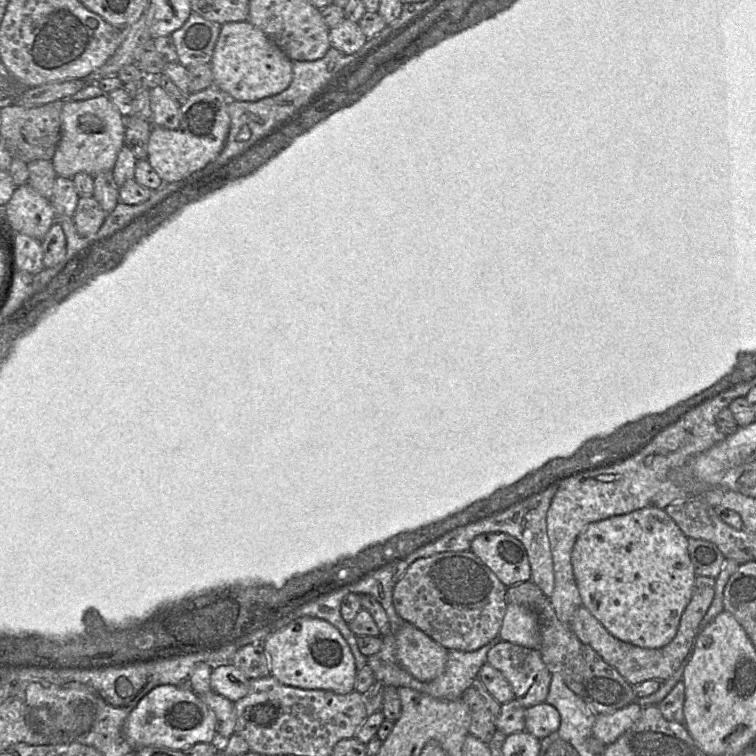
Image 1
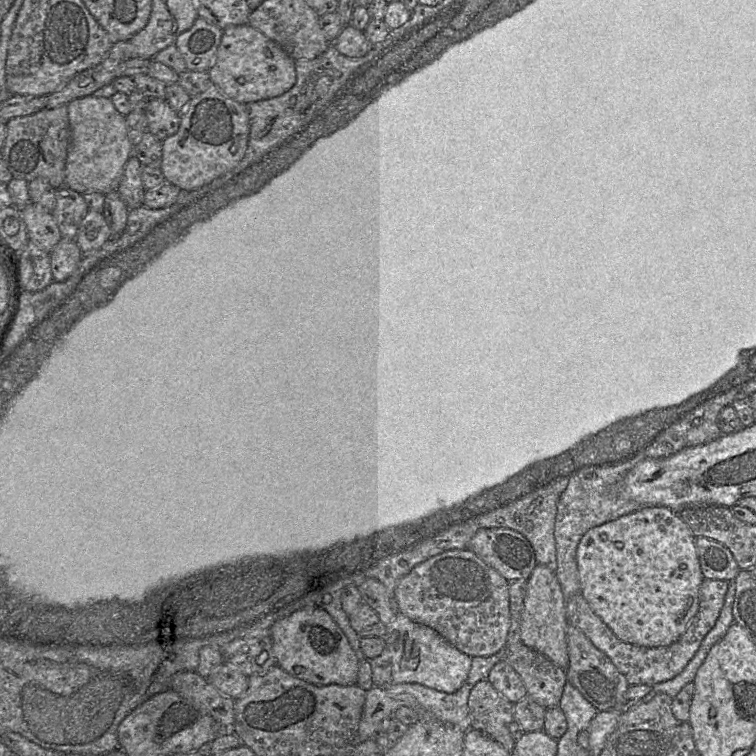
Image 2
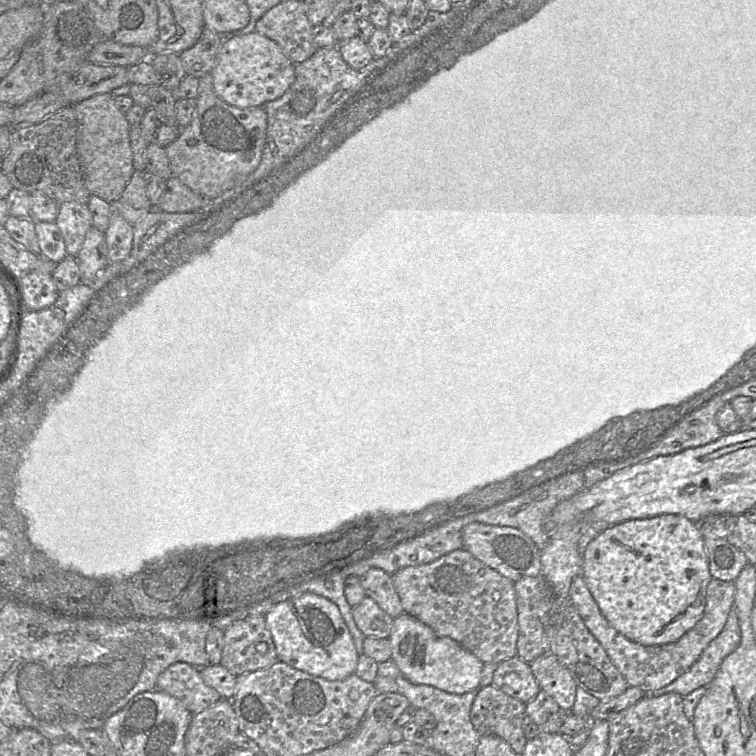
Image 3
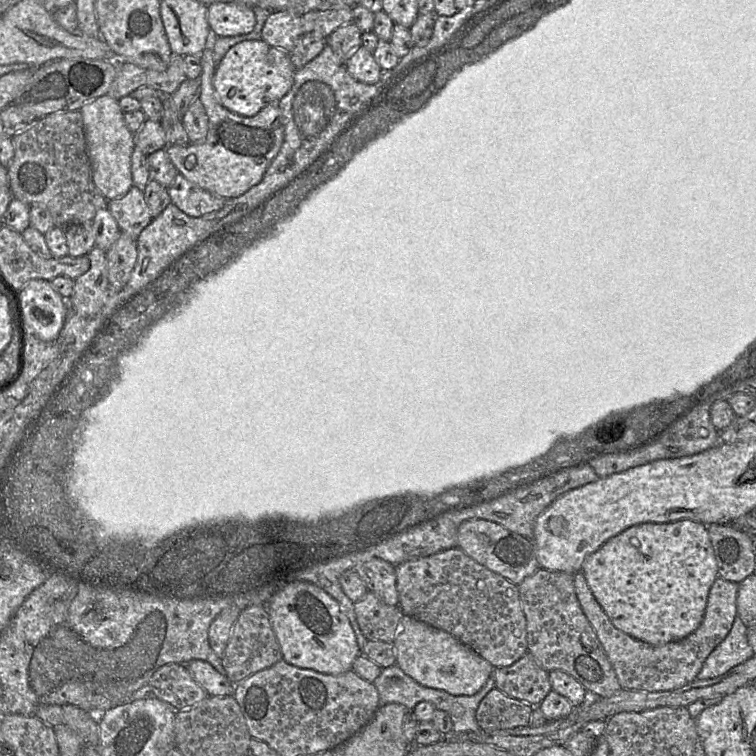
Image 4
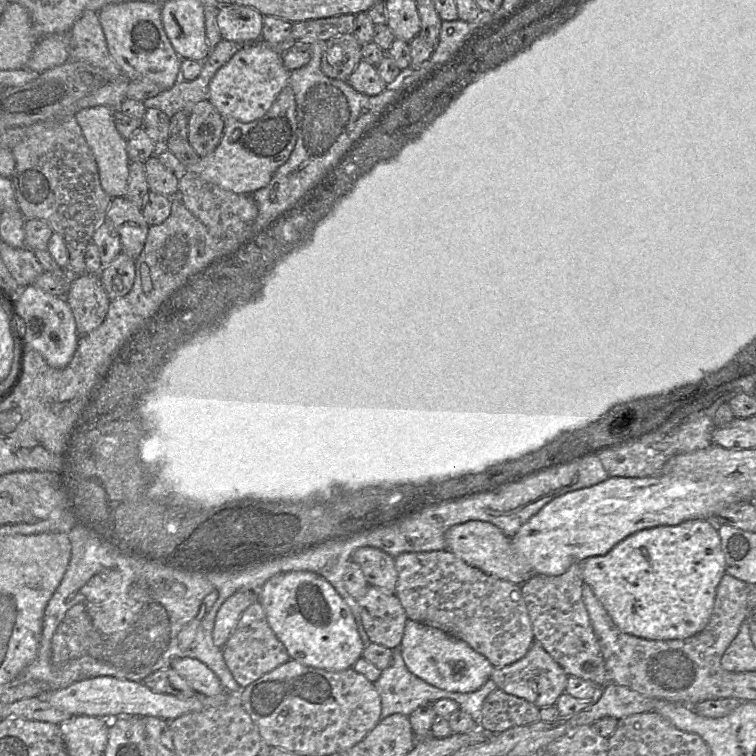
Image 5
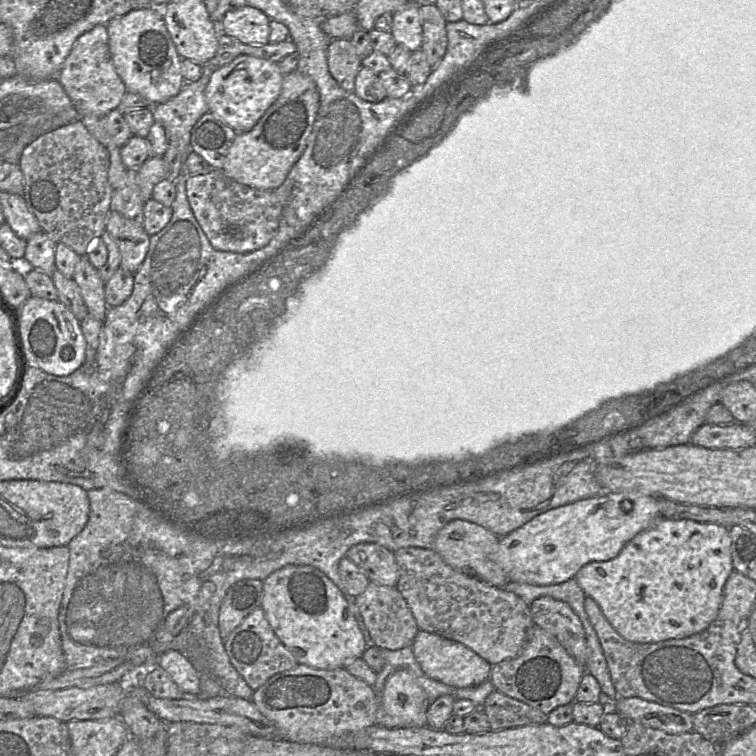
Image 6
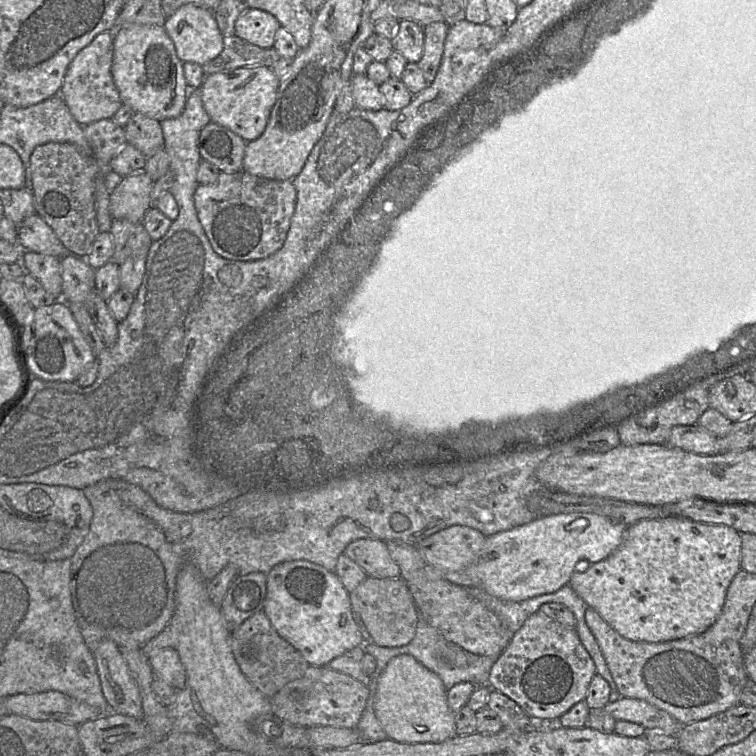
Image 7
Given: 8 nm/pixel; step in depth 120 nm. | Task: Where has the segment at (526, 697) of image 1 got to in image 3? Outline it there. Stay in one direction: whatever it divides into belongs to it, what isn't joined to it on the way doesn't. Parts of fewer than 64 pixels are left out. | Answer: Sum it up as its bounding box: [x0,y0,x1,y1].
[529,655,577,711]

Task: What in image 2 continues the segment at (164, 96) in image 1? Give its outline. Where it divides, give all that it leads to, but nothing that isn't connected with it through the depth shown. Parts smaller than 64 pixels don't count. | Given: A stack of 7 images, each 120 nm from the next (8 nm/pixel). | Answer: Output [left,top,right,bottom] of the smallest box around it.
[146,98,180,141]

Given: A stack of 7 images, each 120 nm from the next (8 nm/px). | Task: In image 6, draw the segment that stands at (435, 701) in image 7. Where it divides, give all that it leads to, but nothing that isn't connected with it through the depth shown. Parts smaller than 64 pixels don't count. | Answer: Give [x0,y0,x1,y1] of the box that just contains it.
[382,669,430,728]

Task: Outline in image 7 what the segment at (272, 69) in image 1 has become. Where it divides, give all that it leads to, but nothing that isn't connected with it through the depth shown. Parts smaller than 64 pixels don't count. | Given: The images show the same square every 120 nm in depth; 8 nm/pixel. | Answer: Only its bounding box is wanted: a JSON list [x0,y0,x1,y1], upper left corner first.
[200,67,279,143]

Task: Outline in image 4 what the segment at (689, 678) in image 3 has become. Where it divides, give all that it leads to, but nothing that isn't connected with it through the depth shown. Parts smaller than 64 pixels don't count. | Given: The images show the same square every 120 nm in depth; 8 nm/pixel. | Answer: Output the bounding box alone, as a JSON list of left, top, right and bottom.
[697,615,754,680]

